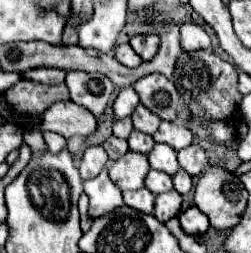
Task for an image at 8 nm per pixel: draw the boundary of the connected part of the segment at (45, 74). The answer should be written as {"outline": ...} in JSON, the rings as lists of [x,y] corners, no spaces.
{"outline":[[[36,67],[36,69],[30,69],[30,71],[22,73],[22,77],[30,79],[30,81],[36,81],[36,83],[44,83],[44,85],[58,85],[58,83],[64,81],[66,71],[50,69],[50,67]]]}

